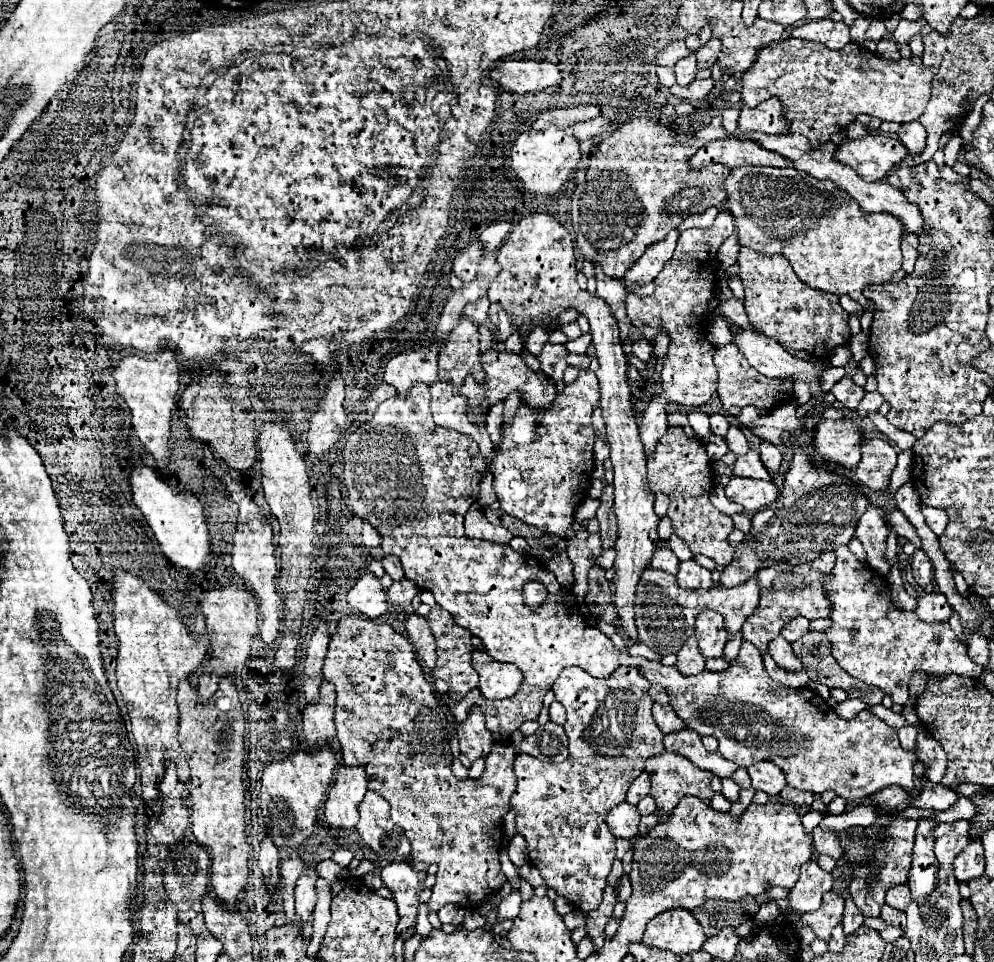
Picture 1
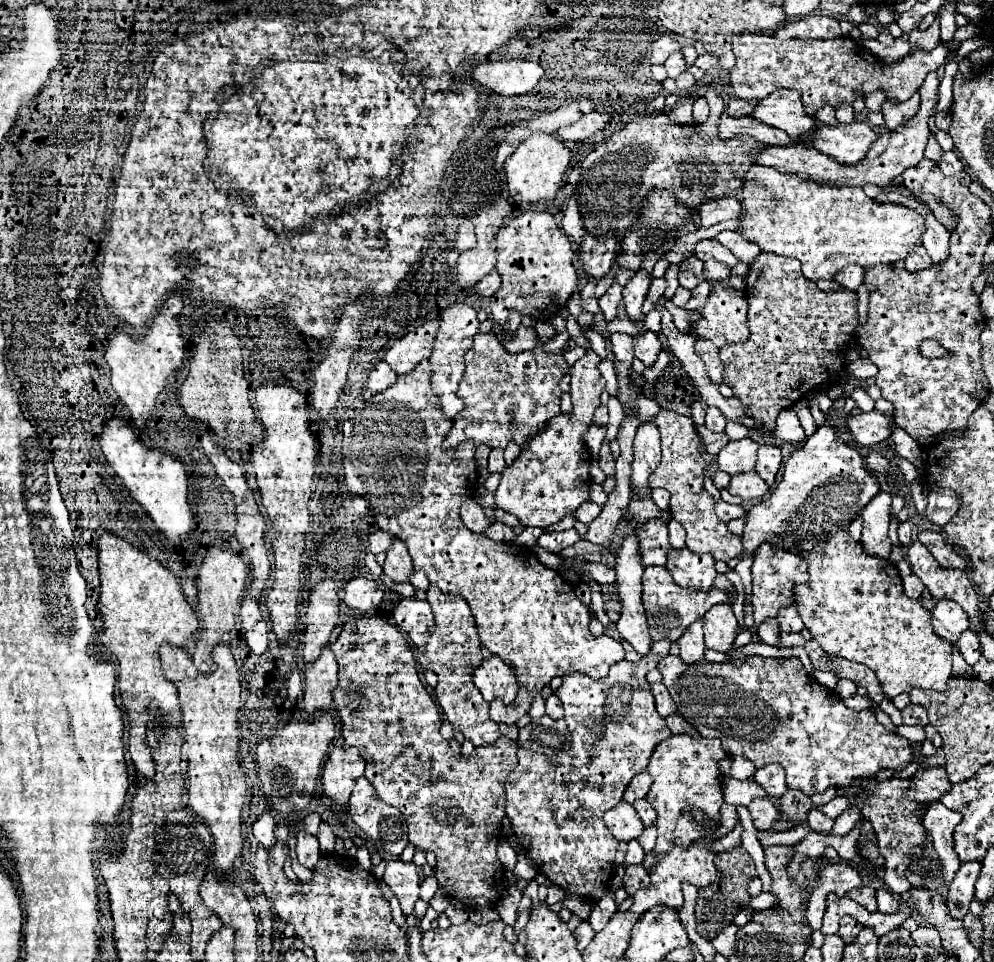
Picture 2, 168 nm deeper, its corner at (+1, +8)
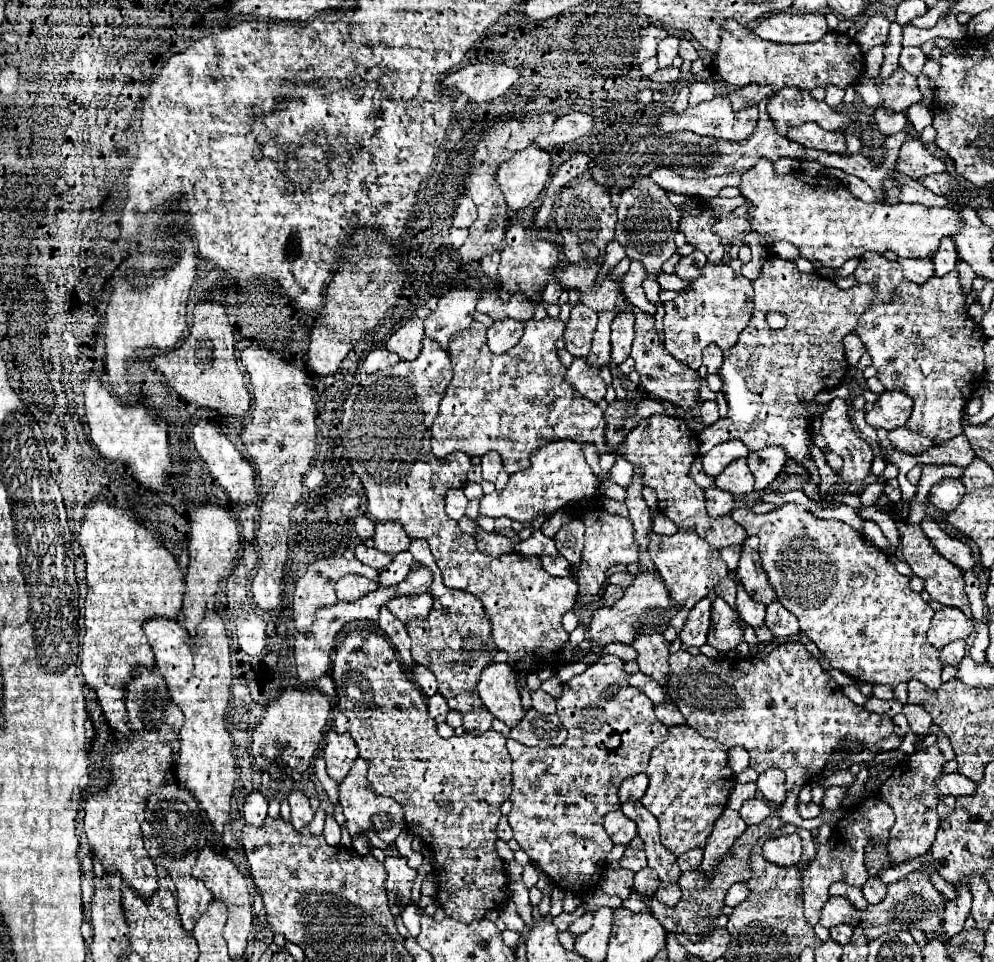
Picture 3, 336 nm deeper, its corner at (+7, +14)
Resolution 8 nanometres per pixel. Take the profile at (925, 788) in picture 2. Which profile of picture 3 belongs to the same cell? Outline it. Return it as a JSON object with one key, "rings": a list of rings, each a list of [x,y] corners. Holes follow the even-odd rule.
{"rings":[[[950,773],[950,775],[942,775],[936,781],[936,787],[940,791],[940,795],[970,795],[974,793],[974,789],[978,787],[976,781],[970,781],[968,777],[960,775],[960,773]]]}

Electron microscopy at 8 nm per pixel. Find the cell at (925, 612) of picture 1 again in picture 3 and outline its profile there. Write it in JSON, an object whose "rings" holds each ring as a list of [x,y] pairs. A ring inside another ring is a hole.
{"rings":[[[942,607],[940,611],[934,613],[934,619],[928,631],[928,641],[936,649],[942,649],[952,641],[958,641],[958,639],[966,641],[974,631],[976,631],[974,619],[966,617],[960,609]]]}

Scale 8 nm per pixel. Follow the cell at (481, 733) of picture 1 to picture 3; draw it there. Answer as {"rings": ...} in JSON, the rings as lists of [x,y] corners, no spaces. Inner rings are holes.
{"rings":[[[412,541],[408,551],[414,555],[414,559],[418,559],[420,565],[428,567],[434,575],[434,583],[428,589],[430,593],[434,593],[432,595],[434,605],[432,605],[430,613],[424,619],[410,619],[406,623],[408,635],[412,639],[412,659],[418,665],[428,667],[436,675],[438,693],[448,701],[450,709],[462,713],[464,729],[470,735],[482,735],[492,727],[494,717],[484,707],[482,699],[478,697],[476,683],[478,683],[482,669],[488,663],[494,663],[492,655],[498,651],[494,641],[490,641],[490,623],[486,621],[482,603],[472,593],[448,589],[442,583],[440,569],[438,569],[434,555],[430,553],[430,547],[426,545],[426,541]]]}

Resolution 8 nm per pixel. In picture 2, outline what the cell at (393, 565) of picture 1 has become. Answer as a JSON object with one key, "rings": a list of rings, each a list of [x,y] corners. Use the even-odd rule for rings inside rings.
{"rings":[[[380,529],[370,535],[370,551],[374,555],[386,553],[388,547],[392,547],[392,535],[388,535],[386,531],[380,531]]]}

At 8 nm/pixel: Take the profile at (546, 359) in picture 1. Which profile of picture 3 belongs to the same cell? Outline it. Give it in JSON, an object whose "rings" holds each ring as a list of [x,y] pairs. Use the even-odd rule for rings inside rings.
{"rings":[[[502,319],[494,321],[494,325],[488,329],[488,347],[492,353],[506,353],[512,349],[520,337],[522,337],[524,325],[514,319]]]}

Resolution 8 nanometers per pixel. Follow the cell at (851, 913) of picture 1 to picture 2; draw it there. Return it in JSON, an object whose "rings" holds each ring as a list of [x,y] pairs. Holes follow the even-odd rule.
{"rings":[[[846,915],[844,919],[840,919],[840,931],[838,935],[844,939],[844,943],[850,943],[858,937],[858,933],[864,929],[864,925],[856,923],[856,919],[852,919],[852,915]]]}

